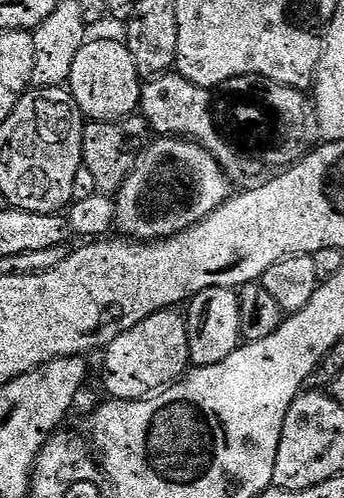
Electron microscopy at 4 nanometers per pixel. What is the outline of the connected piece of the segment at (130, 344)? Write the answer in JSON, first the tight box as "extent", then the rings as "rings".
{"extent":[101,309,190,402],"rings":[[[176,309],[161,310],[158,314],[147,316],[135,328],[115,336],[104,347],[105,363],[101,366],[101,378],[105,381],[105,390],[110,399],[119,402],[138,402],[140,398],[148,398],[167,386],[173,385],[179,378],[185,377],[190,369],[189,345],[187,344],[187,324],[184,317]]]}

